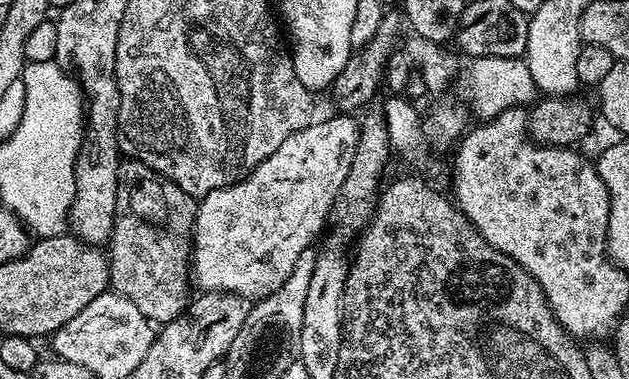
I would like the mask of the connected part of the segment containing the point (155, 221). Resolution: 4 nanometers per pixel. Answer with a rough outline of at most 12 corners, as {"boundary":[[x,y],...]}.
{"boundary":[[122,163],[110,285],[152,324],[189,305],[197,202]]}

